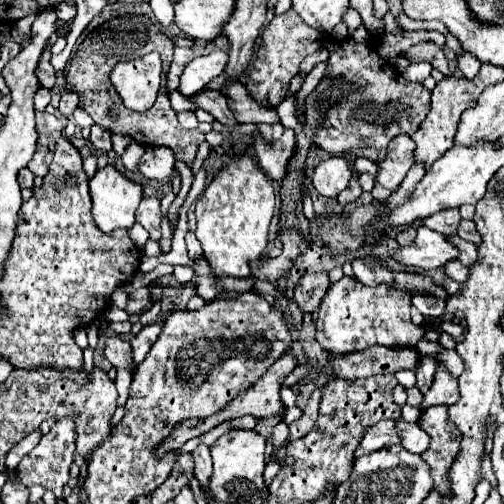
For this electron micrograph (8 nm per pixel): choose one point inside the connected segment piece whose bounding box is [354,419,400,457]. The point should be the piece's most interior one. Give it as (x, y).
(382, 433)

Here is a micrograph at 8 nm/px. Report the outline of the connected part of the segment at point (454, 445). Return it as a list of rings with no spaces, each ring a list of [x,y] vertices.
[[[444,405],[428,407],[422,413],[418,425],[430,435],[430,447],[420,457],[430,467],[430,475],[434,481],[432,489],[436,489],[436,493],[440,493],[442,497],[448,497],[452,493],[448,473],[460,451],[462,435],[456,425],[448,423],[448,407]]]

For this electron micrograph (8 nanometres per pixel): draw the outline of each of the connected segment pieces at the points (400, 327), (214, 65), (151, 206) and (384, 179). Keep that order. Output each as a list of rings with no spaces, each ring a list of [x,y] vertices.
[[[342,277],[330,285],[316,321],[316,341],[330,355],[364,351],[372,345],[416,347],[424,337],[424,327],[410,321],[410,293],[402,289],[368,289],[354,277]]]
[[[212,51],[202,57],[194,57],[180,75],[178,91],[186,97],[200,91],[210,79],[222,75],[224,67],[228,63],[228,55],[224,51]]]
[[[156,195],[142,199],[136,211],[136,221],[150,233],[152,241],[160,239],[160,199]]]
[[[408,135],[394,137],[388,143],[386,159],[378,163],[376,181],[386,189],[398,187],[414,163],[414,149],[416,149],[416,143]]]

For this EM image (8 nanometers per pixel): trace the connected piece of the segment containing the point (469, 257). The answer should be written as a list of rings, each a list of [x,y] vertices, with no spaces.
[[[454,233],[454,237],[452,235],[448,235],[446,237],[456,249],[458,249],[458,259],[462,261],[462,265],[466,265],[466,267],[470,267],[474,261],[476,261],[476,245],[472,245],[472,243],[468,243],[468,241],[464,241],[464,239],[460,239],[456,233]]]

